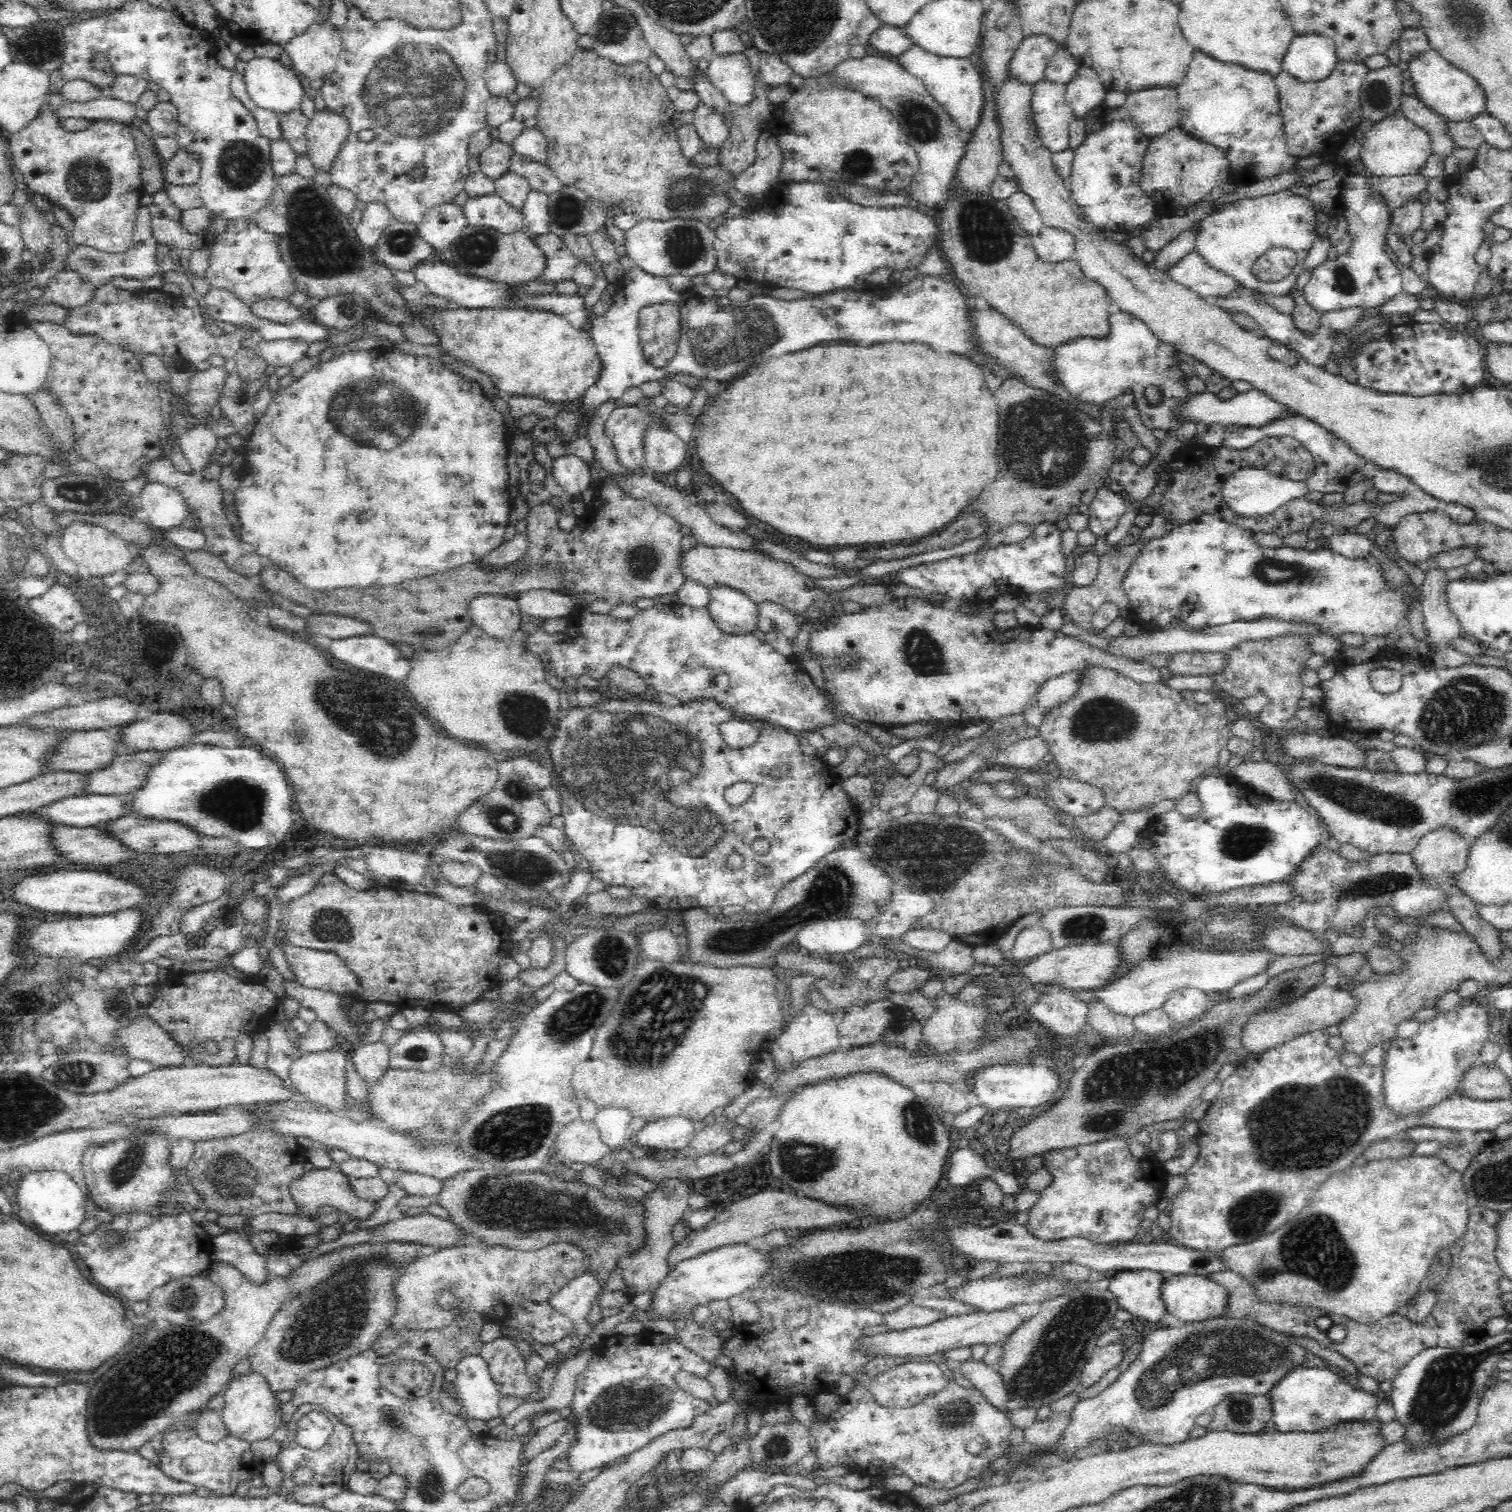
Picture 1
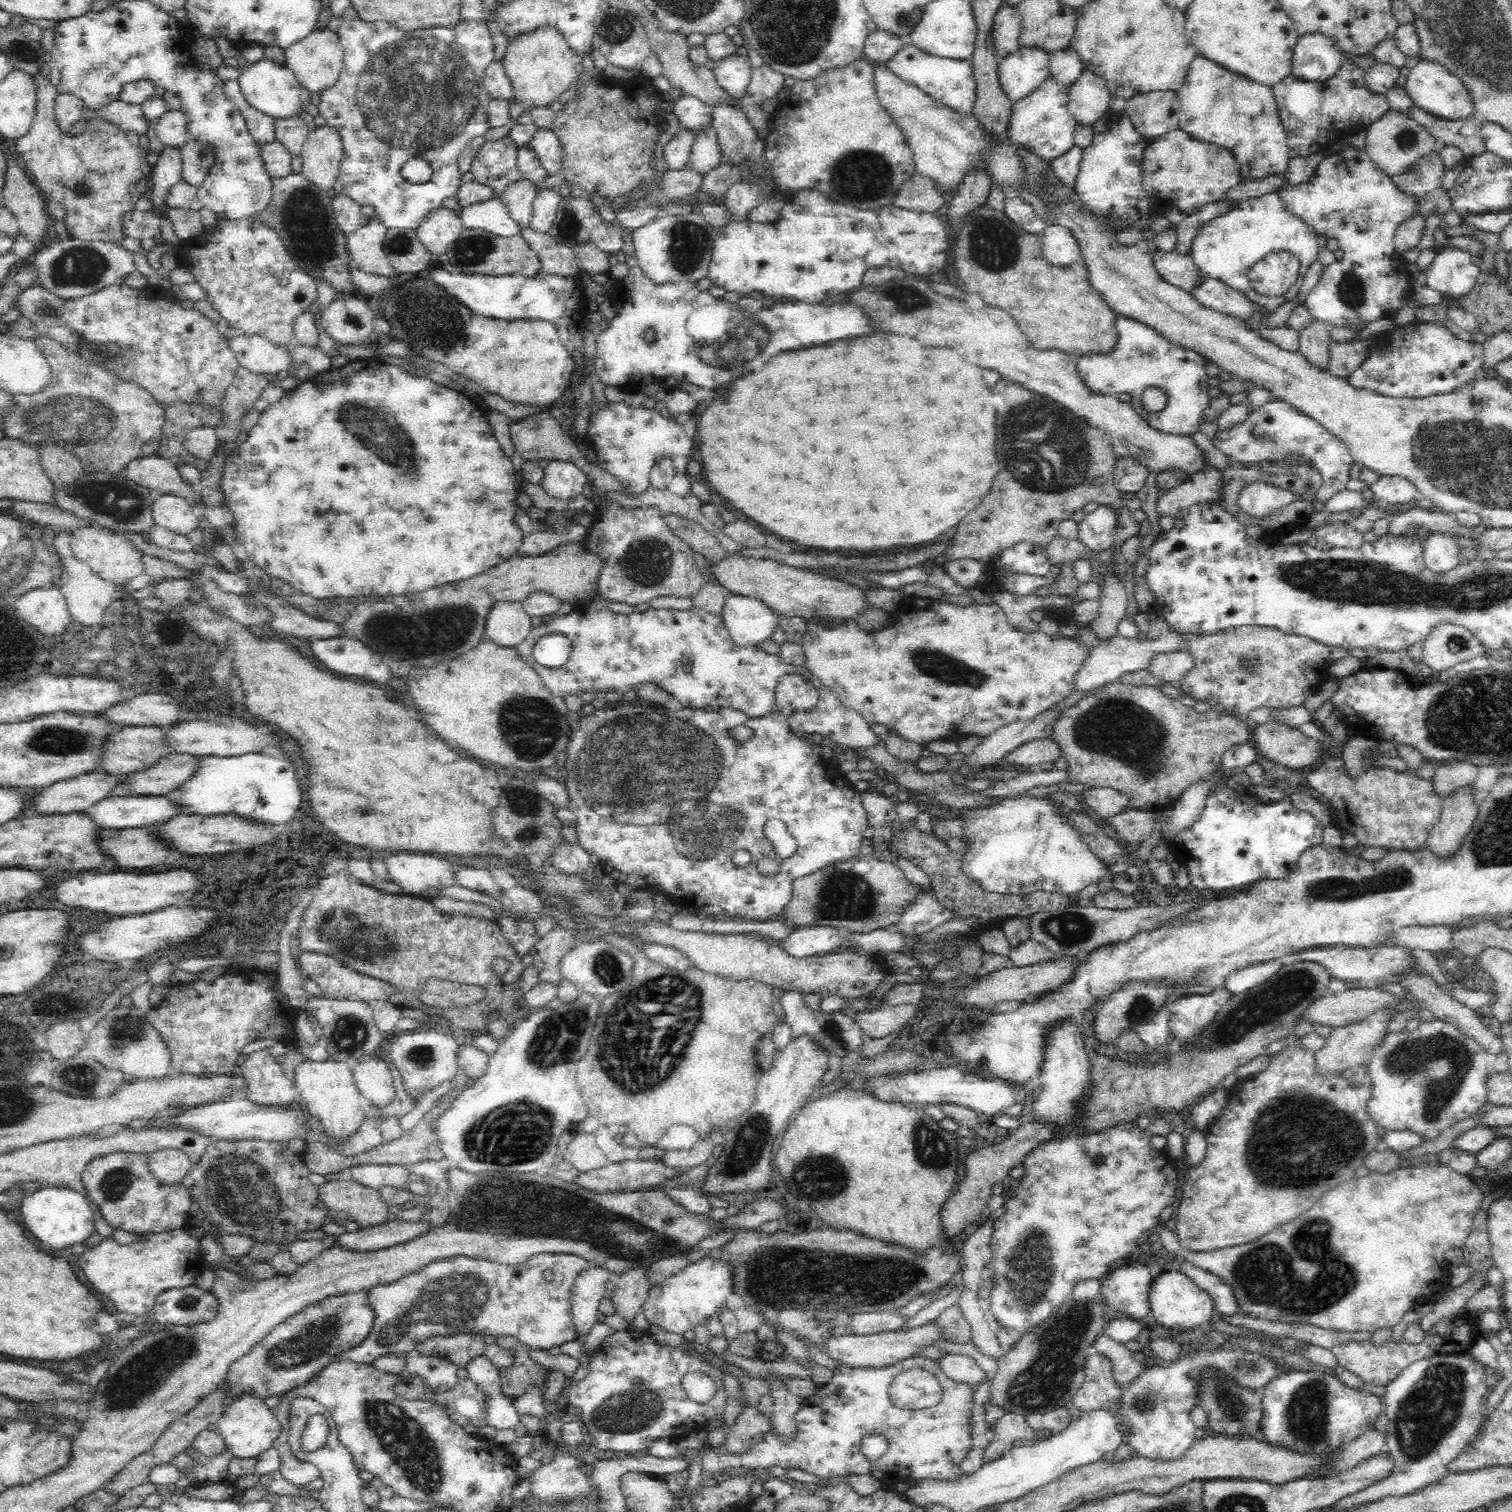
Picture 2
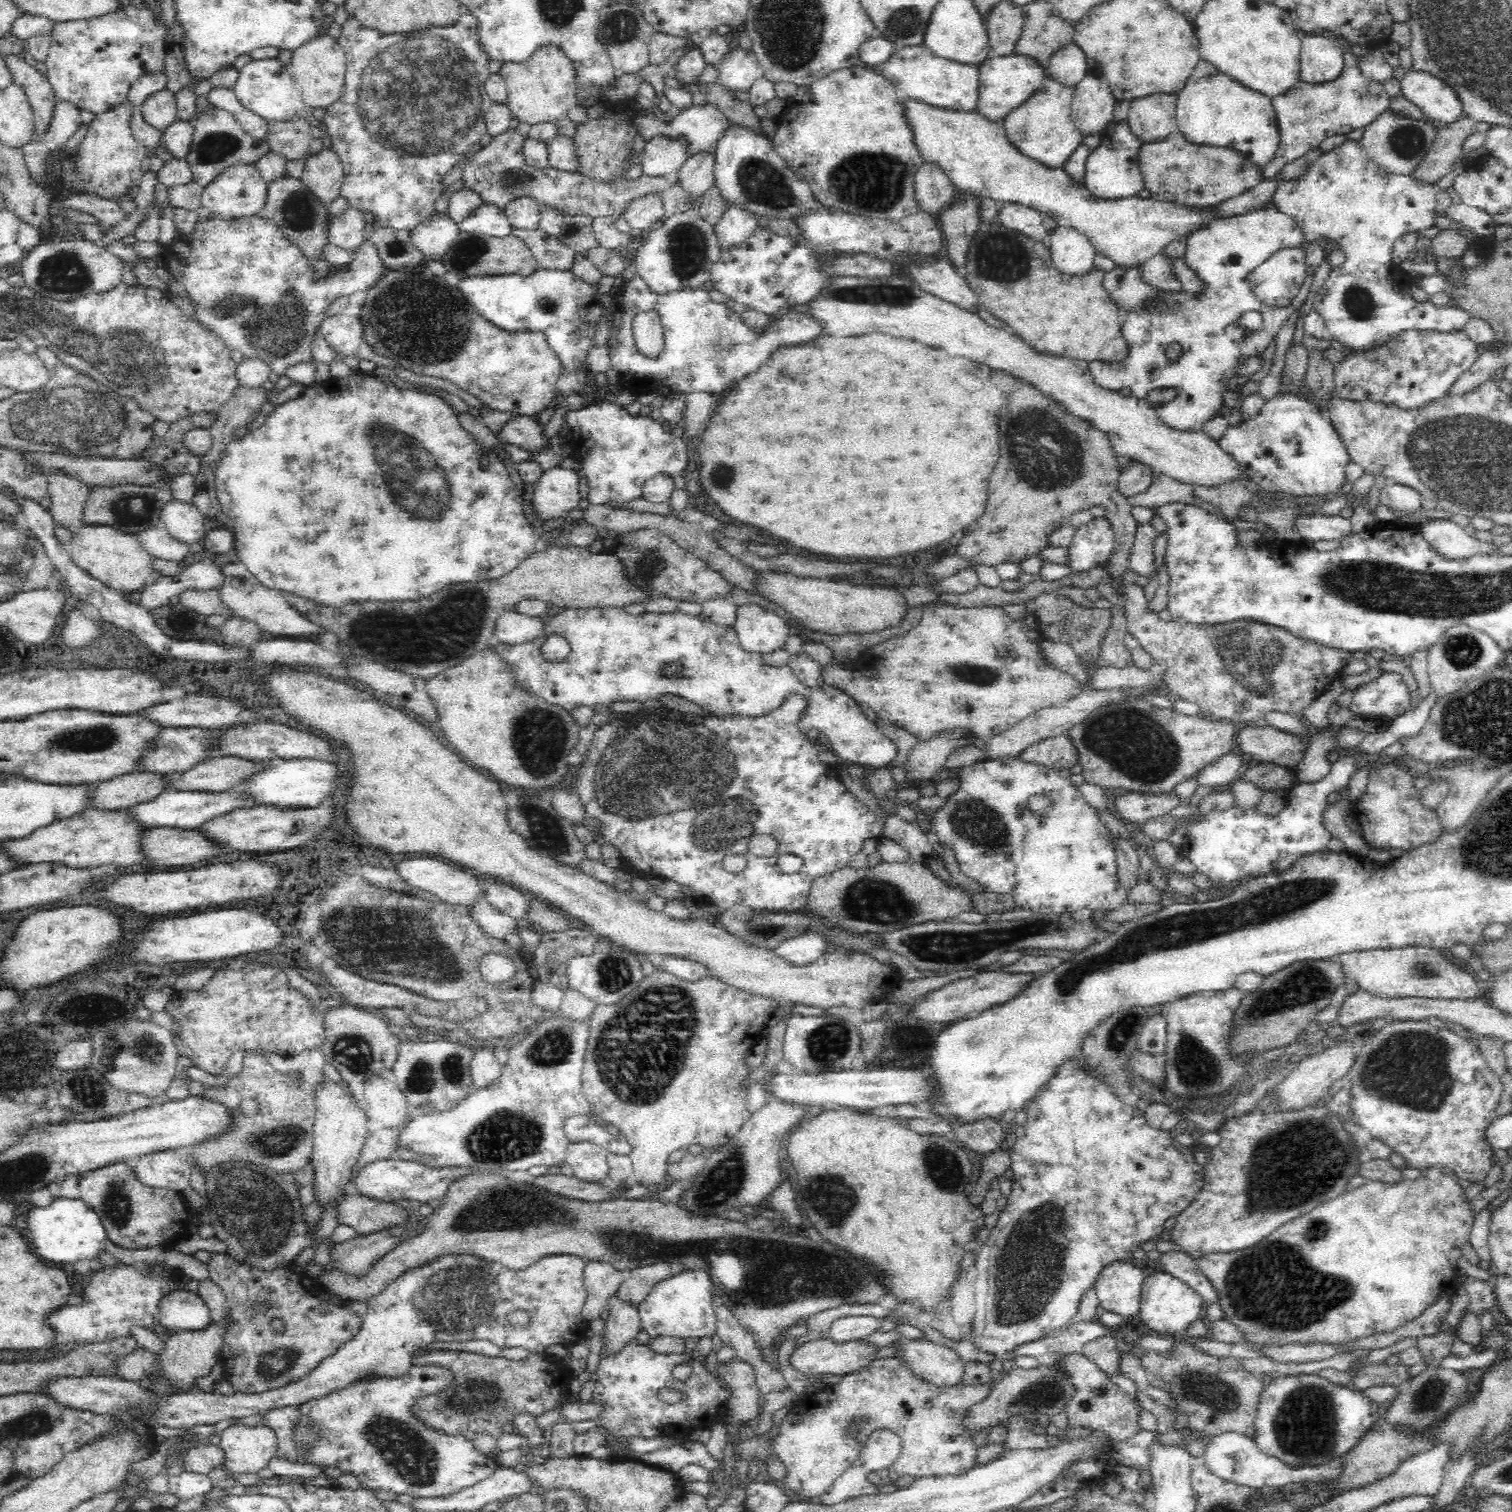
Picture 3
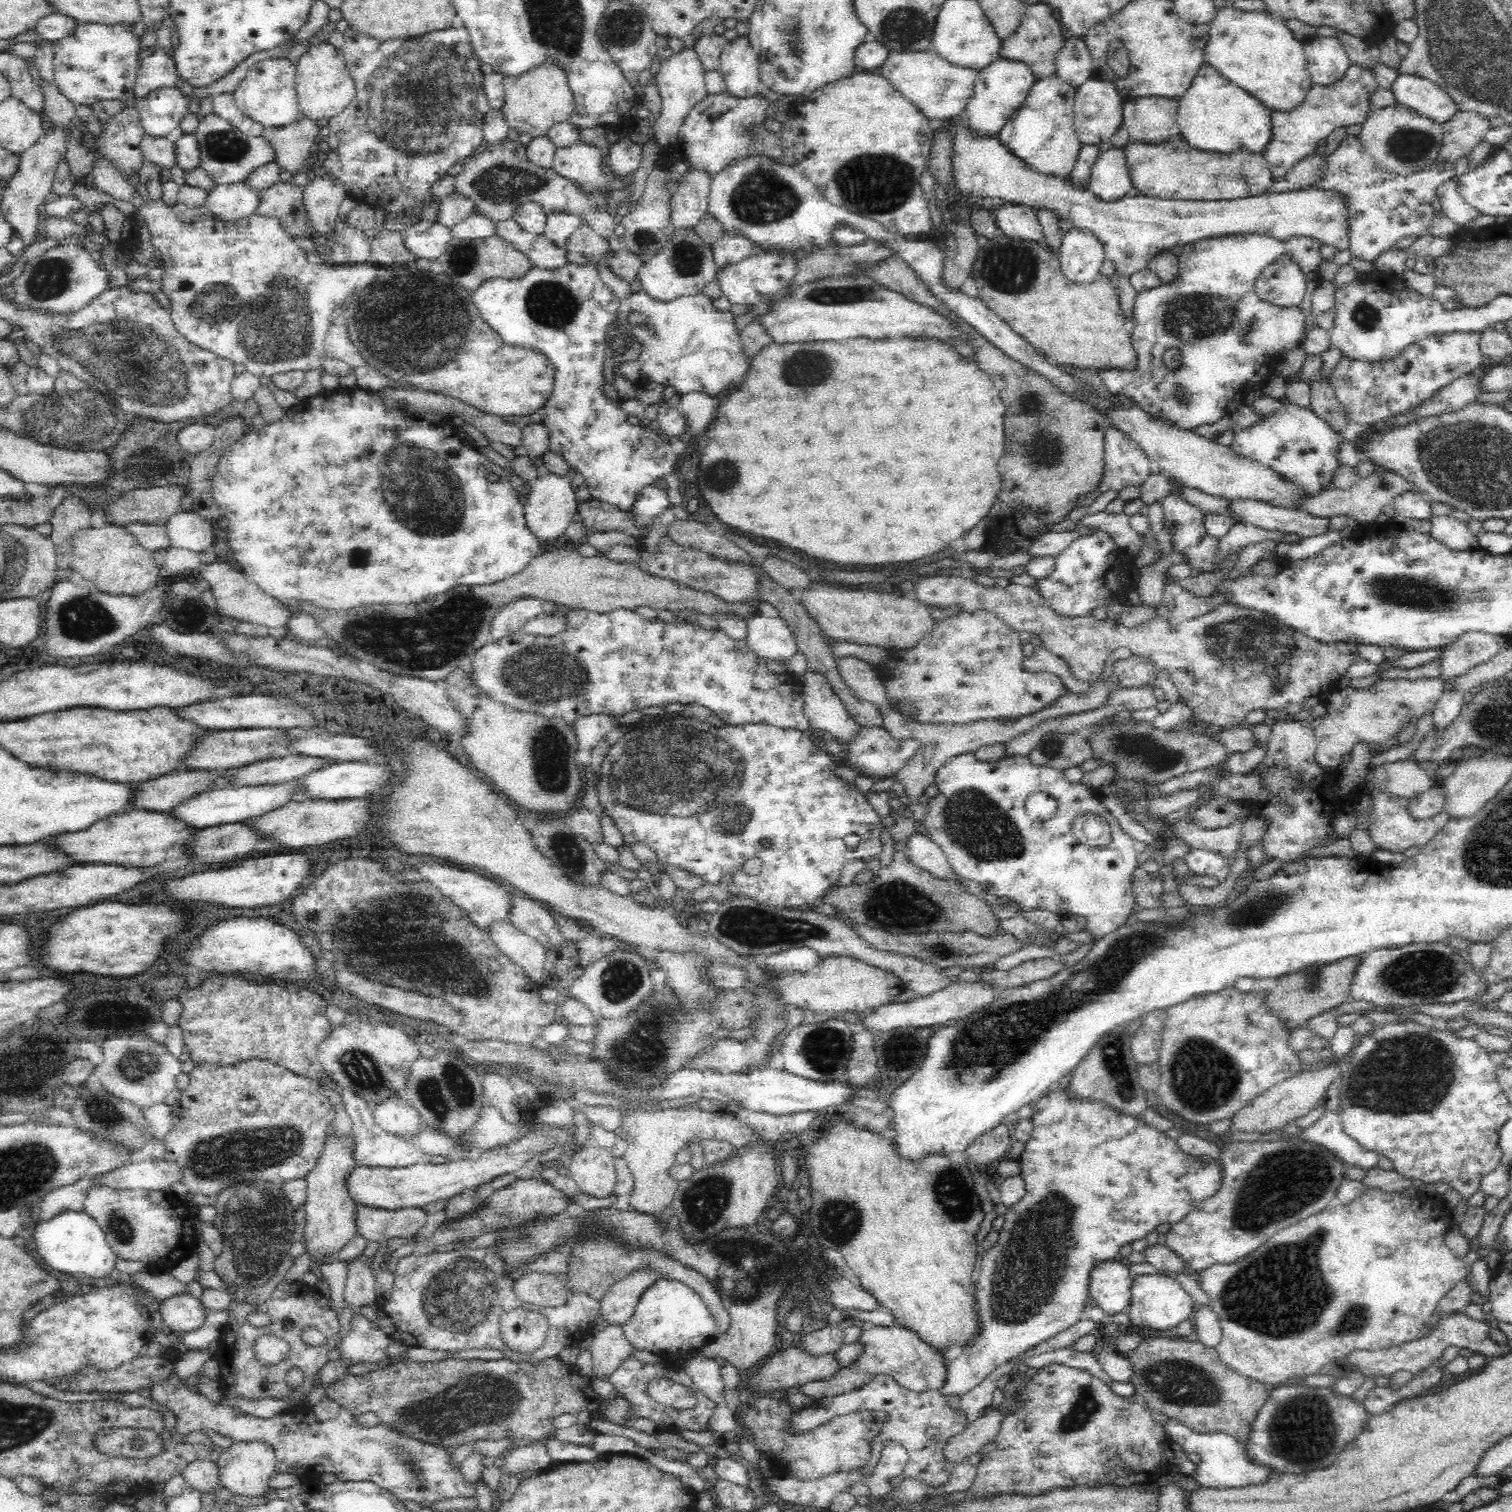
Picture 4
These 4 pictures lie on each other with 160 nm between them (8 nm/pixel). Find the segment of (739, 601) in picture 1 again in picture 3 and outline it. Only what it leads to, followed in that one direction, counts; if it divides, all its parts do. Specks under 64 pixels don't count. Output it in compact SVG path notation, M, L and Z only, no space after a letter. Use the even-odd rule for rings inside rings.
M746 604L736 607L732 628L746 652L769 653L784 647L790 636L786 620L774 612Z

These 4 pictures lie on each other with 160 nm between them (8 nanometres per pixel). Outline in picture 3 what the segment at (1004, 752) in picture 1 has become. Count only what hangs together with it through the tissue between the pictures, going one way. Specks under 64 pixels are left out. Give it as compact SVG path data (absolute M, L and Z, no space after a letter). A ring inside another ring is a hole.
M1067 734L1035 742L1020 752L1017 758L1024 762L1049 766L1058 770L1072 768L1078 762L1076 749Z

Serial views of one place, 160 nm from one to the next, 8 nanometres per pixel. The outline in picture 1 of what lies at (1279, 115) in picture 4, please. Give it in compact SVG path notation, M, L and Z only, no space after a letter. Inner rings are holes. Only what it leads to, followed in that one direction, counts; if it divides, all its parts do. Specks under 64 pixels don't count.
M1337 61L1328 78L1319 82L1299 82L1282 72L1275 76L1288 153L1297 158L1308 158L1310 156L1328 160L1337 158L1337 153L1342 145L1353 136L1353 132L1362 121L1359 92L1361 83L1369 72L1370 70L1365 63Z

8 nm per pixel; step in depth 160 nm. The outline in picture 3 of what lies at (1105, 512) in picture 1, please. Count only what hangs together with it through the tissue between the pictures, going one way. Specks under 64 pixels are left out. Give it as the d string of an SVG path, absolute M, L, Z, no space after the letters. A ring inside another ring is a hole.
M1092 517L1080 525L1068 546L1069 562L1073 574L1106 564L1114 544L1114 531L1106 518Z

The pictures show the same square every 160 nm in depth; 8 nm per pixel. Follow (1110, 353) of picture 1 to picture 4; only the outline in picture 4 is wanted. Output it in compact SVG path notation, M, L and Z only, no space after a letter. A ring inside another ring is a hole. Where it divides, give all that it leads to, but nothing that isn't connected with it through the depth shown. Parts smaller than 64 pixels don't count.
M1266 233L1226 234L1183 245L1183 252L1178 257L1179 274L1176 281L1140 291L1135 296L1128 327L1137 354L1136 366L1132 370L1098 369L1102 384L1108 392L1132 398L1154 417L1170 421L1184 431L1194 431L1200 426L1229 417L1258 394L1268 376L1280 365L1280 350L1295 350L1302 346L1306 336L1306 317L1312 312L1312 295L1322 282L1318 273L1318 266L1323 260L1320 246L1319 240L1312 237L1279 239ZM1284 253L1292 254L1302 262L1303 273L1308 279L1302 302L1287 310L1260 300L1254 290L1255 278L1260 271ZM1241 323L1248 328L1238 332L1231 330L1231 326L1236 328ZM1171 348L1179 351L1181 366L1178 369L1169 369L1163 361L1164 352Z

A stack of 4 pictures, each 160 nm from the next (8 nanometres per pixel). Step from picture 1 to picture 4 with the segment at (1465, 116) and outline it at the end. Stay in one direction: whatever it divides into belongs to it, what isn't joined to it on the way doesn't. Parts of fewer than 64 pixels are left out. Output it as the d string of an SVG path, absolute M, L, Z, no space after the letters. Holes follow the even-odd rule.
M1399 74L1396 83L1390 90L1394 94L1397 104L1410 107L1419 115L1424 115L1440 124L1448 122L1458 111L1455 101L1438 84L1413 74Z

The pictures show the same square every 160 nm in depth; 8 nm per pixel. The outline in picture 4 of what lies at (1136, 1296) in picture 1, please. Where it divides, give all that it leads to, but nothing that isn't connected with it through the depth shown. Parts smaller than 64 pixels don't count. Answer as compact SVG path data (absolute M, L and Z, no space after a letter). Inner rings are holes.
M1096 1262L1090 1274L1089 1296L1104 1311L1108 1320L1129 1308L1132 1302L1132 1276L1128 1263Z

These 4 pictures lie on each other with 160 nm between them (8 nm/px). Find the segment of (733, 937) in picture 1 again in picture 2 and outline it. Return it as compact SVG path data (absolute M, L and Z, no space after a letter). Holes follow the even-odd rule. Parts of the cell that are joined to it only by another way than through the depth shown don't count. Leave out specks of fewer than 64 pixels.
M858 853L845 861L823 866L812 874L797 878L791 884L791 896L788 906L784 906L778 922L788 928L836 926L840 930L850 931L852 934L865 934L872 930L886 929L900 920L904 906L908 904L920 891L914 884L905 879L905 874L890 860L878 859L875 855Z

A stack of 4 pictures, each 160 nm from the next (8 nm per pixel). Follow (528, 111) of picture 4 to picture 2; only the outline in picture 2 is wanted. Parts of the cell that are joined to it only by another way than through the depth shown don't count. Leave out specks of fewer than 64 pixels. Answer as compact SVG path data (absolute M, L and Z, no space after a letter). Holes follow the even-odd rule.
M548 23L508 38L502 61L514 88L513 98L520 100L531 111L536 108L546 109L558 100L558 96L570 89L572 82L583 71L582 56L572 49L560 29Z

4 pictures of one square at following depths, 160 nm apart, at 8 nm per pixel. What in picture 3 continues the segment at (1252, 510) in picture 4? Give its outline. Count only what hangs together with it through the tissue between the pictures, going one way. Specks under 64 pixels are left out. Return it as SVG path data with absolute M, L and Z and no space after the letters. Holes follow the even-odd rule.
M1302 512L1296 518L1296 529L1300 531L1304 542L1312 543L1317 540L1340 540L1342 543L1353 535L1350 520L1340 517L1340 514L1329 516Z

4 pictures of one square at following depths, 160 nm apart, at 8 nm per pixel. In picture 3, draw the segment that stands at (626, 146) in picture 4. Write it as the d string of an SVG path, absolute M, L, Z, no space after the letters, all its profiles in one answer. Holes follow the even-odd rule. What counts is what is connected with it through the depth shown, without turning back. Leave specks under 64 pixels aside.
M658 135L646 142L641 154L632 154L632 165L640 164L644 175L668 177L677 174L688 157L684 140Z

